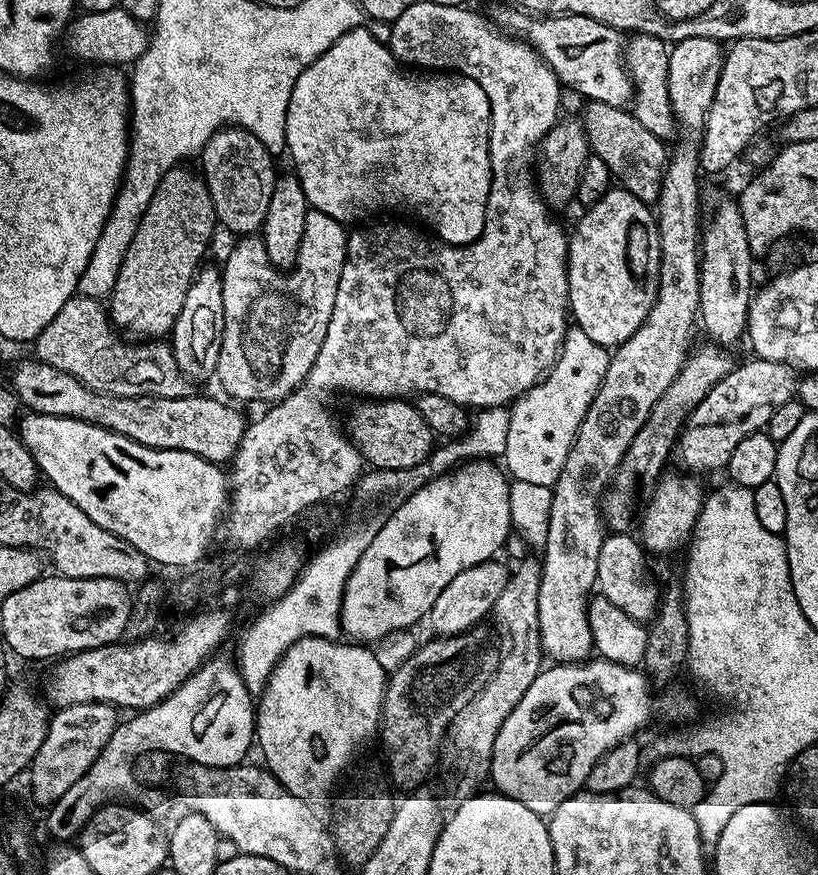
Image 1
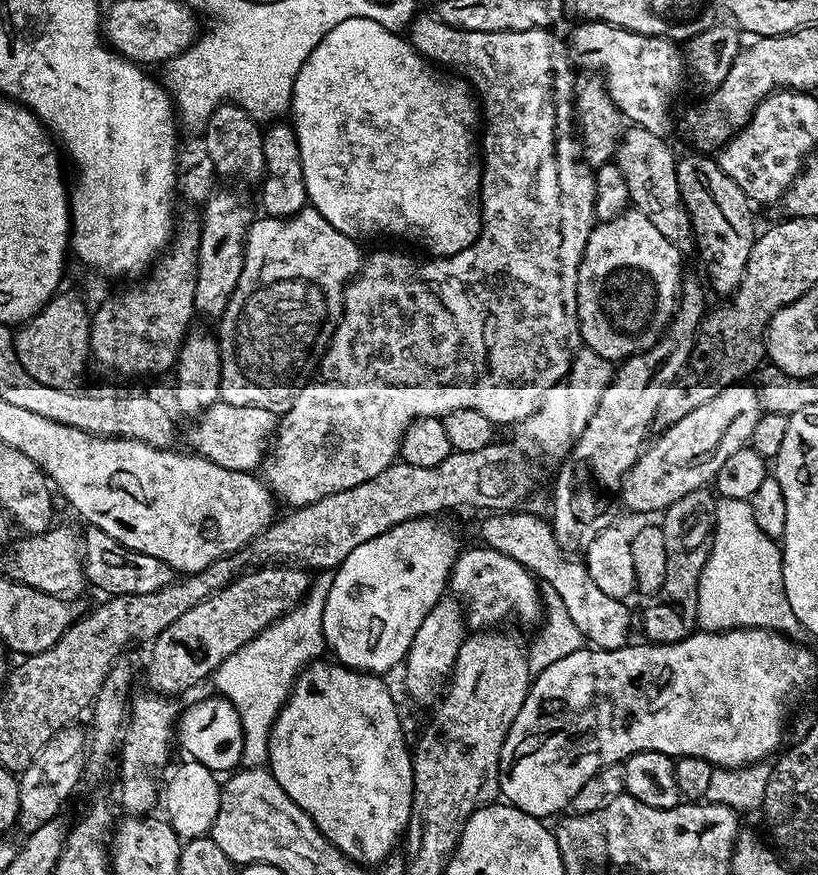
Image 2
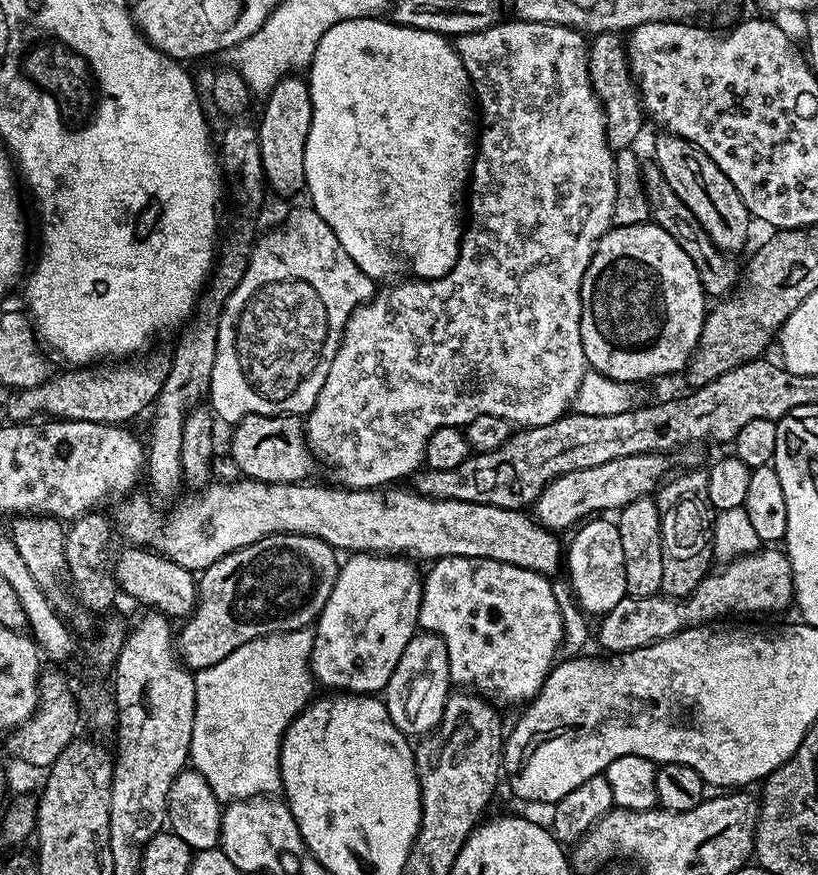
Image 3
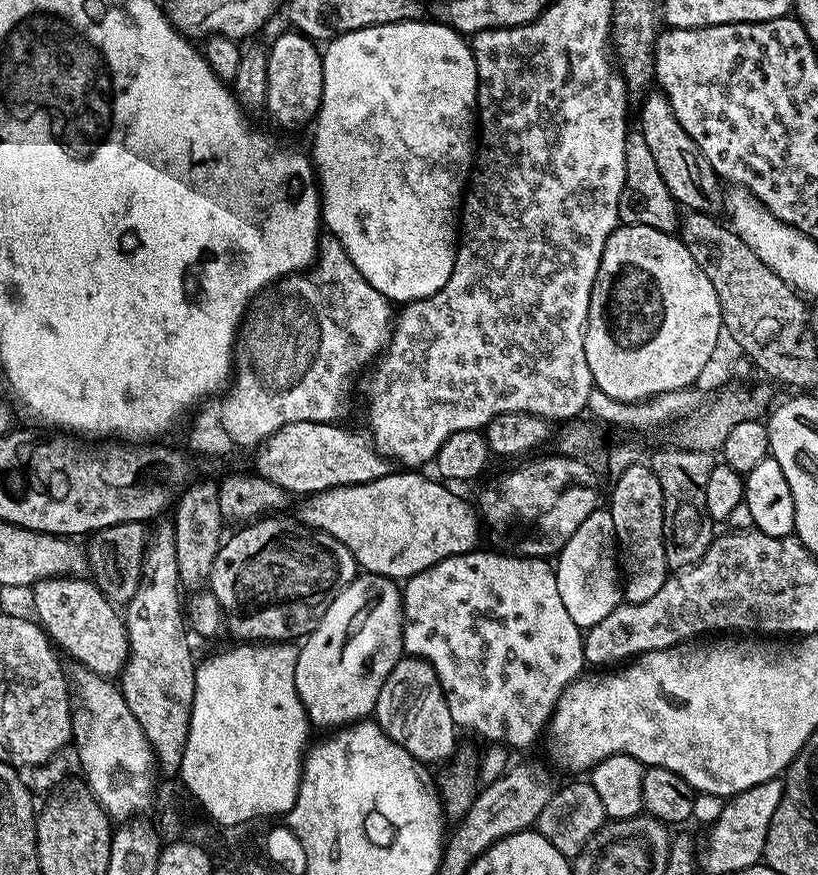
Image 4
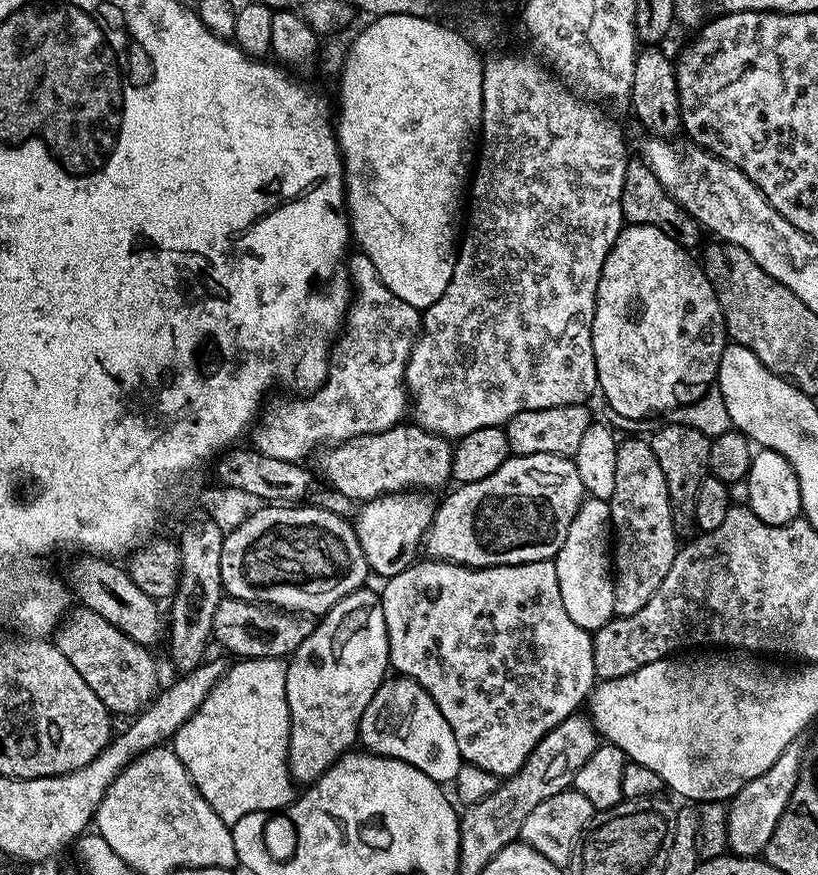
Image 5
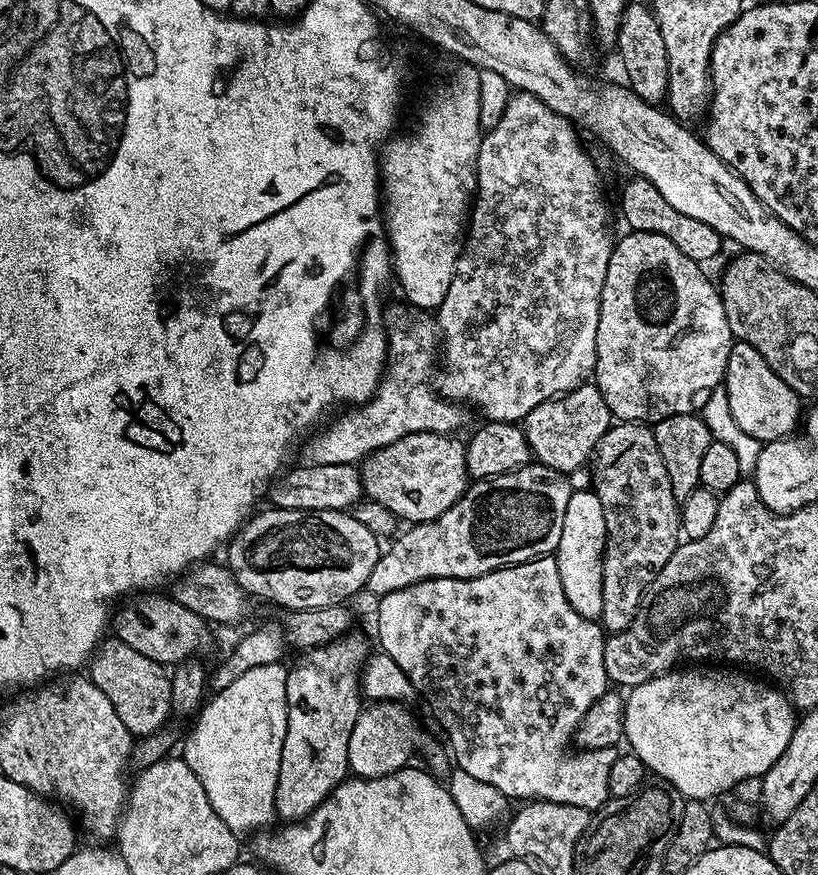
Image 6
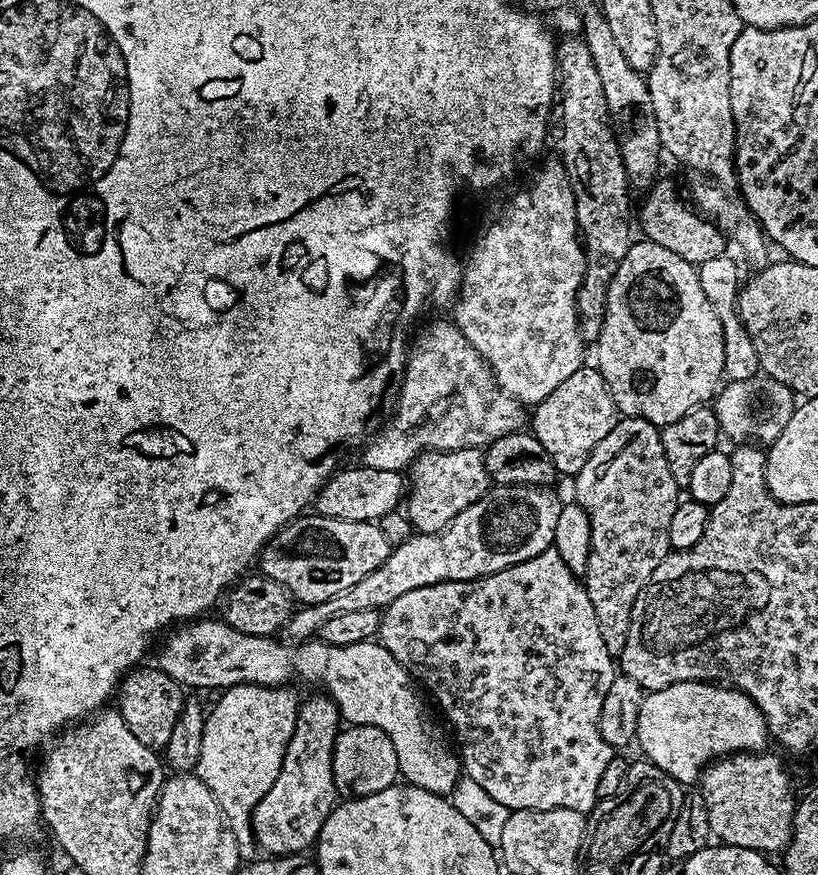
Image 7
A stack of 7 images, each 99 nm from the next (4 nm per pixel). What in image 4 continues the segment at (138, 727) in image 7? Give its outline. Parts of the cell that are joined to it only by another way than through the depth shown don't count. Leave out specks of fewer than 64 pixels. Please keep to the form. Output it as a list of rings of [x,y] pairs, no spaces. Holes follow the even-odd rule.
[[[49,576],[47,580],[39,580],[31,585],[31,592],[32,608],[36,611],[35,619],[57,649],[66,656],[73,656],[79,667],[88,668],[94,674],[109,678],[119,677],[124,671],[124,664],[128,661],[128,631],[117,605],[105,598],[95,583],[78,576]]]

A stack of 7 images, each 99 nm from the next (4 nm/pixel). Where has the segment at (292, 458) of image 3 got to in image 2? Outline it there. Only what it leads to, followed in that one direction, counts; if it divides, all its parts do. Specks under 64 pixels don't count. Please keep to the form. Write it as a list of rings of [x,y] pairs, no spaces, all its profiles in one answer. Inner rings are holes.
[[[218,402],[189,423],[192,425],[188,428],[187,447],[195,455],[205,456],[226,470],[255,473],[264,463],[270,441],[276,435],[277,423],[277,413],[262,406],[234,406]]]

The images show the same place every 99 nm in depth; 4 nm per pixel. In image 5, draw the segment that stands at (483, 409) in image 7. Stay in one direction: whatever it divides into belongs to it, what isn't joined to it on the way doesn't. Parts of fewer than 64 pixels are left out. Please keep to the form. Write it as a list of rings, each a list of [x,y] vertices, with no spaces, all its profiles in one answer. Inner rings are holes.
[[[352,264],[346,268],[354,295],[350,300],[346,323],[330,349],[328,377],[324,379],[324,385],[303,398],[276,400],[272,405],[269,403],[262,412],[264,424],[257,423],[254,428],[255,451],[270,458],[300,462],[304,460],[303,456],[310,455],[312,451],[315,453],[321,446],[335,446],[350,438],[385,432],[405,419],[410,408],[410,397],[404,382],[404,371],[412,347],[416,344],[416,337],[422,331],[422,312],[410,306],[410,302],[402,302],[402,298],[395,296],[380,281],[378,270],[370,266],[363,267]]]

